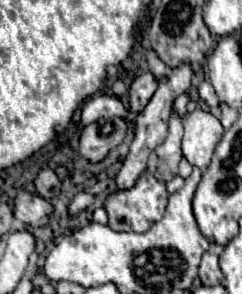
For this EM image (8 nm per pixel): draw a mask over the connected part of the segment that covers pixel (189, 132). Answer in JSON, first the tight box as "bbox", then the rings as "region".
{"bbox":[182,109,224,169],"region":[[[194,109],[184,119],[184,137],[182,137],[184,157],[192,165],[206,169],[210,165],[216,145],[222,139],[222,133],[224,133],[224,127],[212,113]]]}

